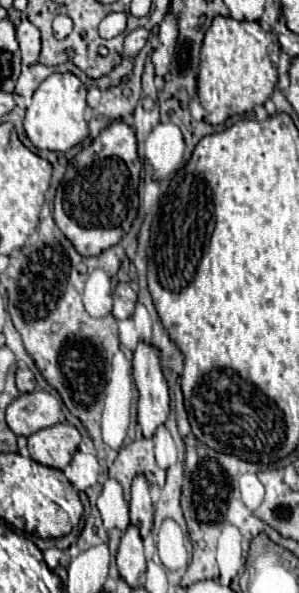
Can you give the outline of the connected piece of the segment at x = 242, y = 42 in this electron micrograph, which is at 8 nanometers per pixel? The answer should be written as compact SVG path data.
M214 17L204 37L198 73L198 97L206 109L204 121L222 125L232 115L250 113L256 105L264 105L278 83L278 55L280 45L276 33L264 31L260 23Z

